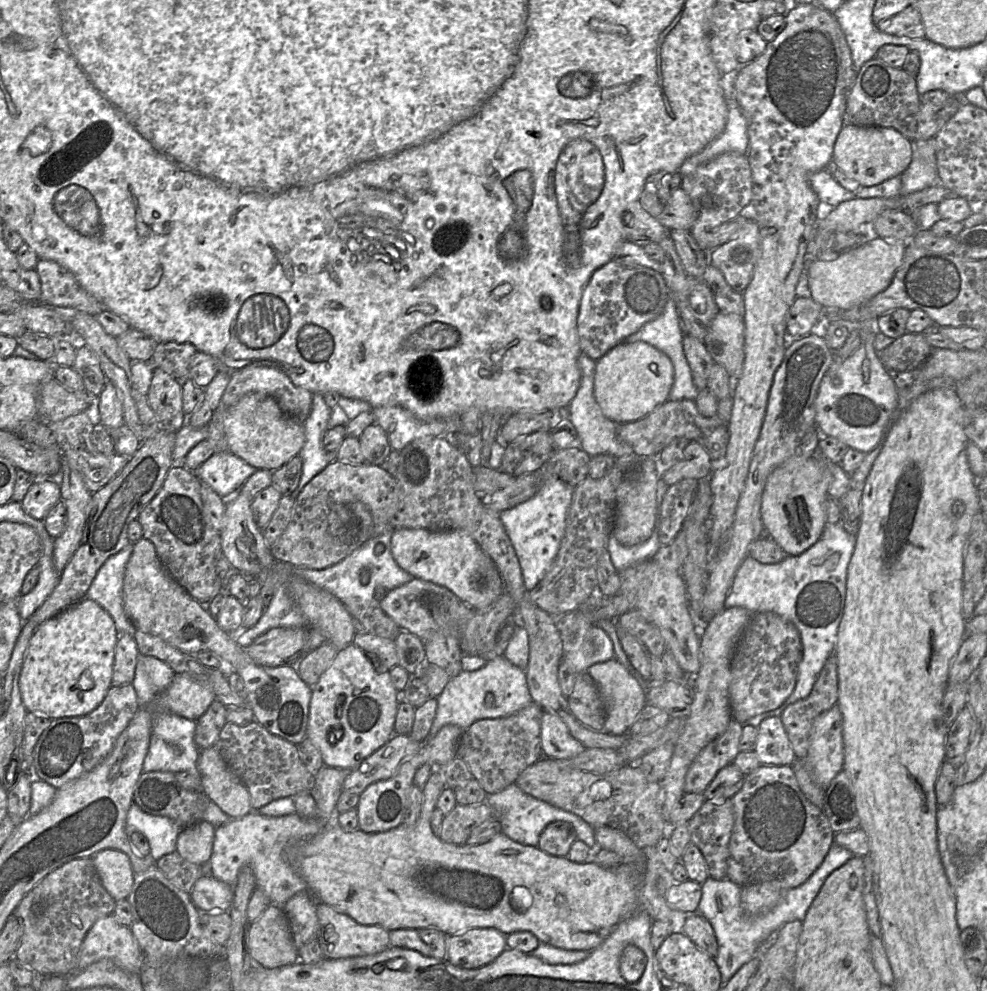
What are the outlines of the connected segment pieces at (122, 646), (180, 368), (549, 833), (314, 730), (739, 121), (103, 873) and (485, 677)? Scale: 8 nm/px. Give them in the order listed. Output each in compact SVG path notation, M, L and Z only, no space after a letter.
M124 633L119 635L113 665L113 686L132 684L139 654L133 634Z
M158 343L151 362L178 380L188 375L189 363L197 349L191 343Z
M556 821L540 834L537 847L550 855L566 857L576 840L576 833L570 823Z
M353 643L339 649L329 667L313 685L306 737L319 751L324 765L351 771L387 743L395 734L394 725L401 702L389 672L378 672L367 655Z
M723 76L723 88L728 104L728 117L724 131L701 152L685 161L679 171L681 177L694 171L726 152L747 153L749 137L747 121L737 103L732 76Z
M103 849L92 859L102 885L113 899L127 898L135 877L128 855L116 849Z
M503 656L486 657L487 663L476 671L462 671L450 678L437 699L437 710L429 738L448 724L465 731L474 722L483 719L508 717L532 702L527 685L526 670L512 664Z

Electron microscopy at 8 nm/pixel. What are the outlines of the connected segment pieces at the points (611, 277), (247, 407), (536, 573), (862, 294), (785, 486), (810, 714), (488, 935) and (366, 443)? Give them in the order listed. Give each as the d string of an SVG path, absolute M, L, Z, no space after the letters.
M612 260L597 269L583 291L577 318L582 354L597 361L645 323L656 319L671 297L660 272L633 263Z
M250 393L231 405L223 420L228 451L256 469L273 471L297 456L305 442L304 422L284 413L276 400Z
M545 473L540 489L532 498L500 513L518 557L525 588L529 592L545 577L559 552L573 493L573 486Z
M866 233L867 241L844 251L835 259L809 262L807 269L811 297L824 307L850 309L884 291L903 262L906 241L886 240Z
M793 457L768 477L761 501L764 536L772 538L788 556L798 556L813 546L826 526L828 471L811 457Z
M836 653L825 661L810 694L788 705L781 719L797 760L805 760L816 718L838 705L838 665Z
M473 928L450 935L445 959L459 968L481 968L507 949L507 936L494 928Z
M372 423L365 428L359 440L365 463L383 467L392 451L387 434L383 428Z

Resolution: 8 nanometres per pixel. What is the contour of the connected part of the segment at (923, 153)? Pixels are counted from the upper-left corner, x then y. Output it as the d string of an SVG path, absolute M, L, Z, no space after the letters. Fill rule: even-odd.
M935 139L913 141L913 155L908 168L900 175L900 195L921 191L938 183Z

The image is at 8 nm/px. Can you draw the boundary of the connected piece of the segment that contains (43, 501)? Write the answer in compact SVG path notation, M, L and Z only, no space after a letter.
M38 478L21 501L26 513L43 520L50 509L61 500L60 485L54 478Z

